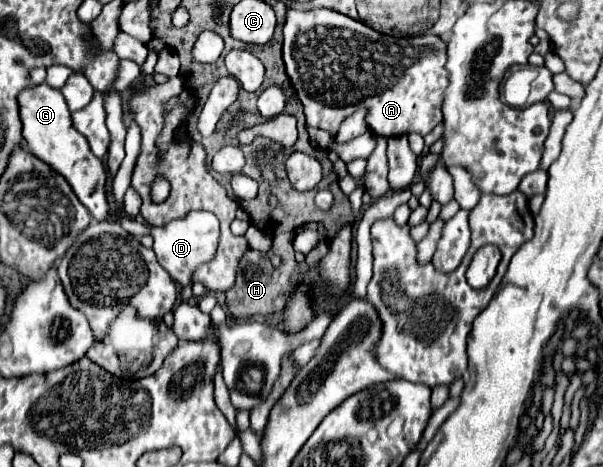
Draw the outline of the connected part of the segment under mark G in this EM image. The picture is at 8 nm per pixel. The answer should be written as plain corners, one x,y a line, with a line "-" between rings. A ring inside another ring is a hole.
28,85
18,95
18,107
20,107
20,119
22,119
22,137
32,155
48,163
54,171
58,171
72,187
80,203
92,213
96,221
106,221
110,215
110,207
106,201
106,169
98,157
90,151
86,139
74,129
70,123
72,115
68,111
68,105
58,89
52,89
48,85

